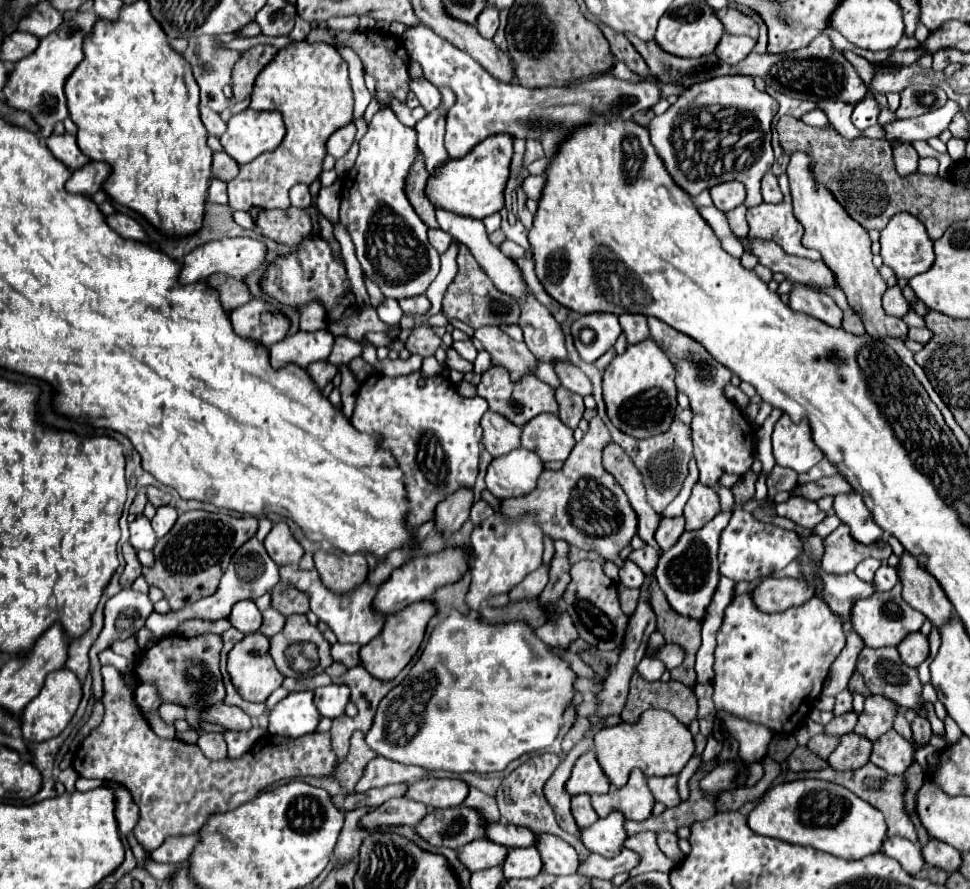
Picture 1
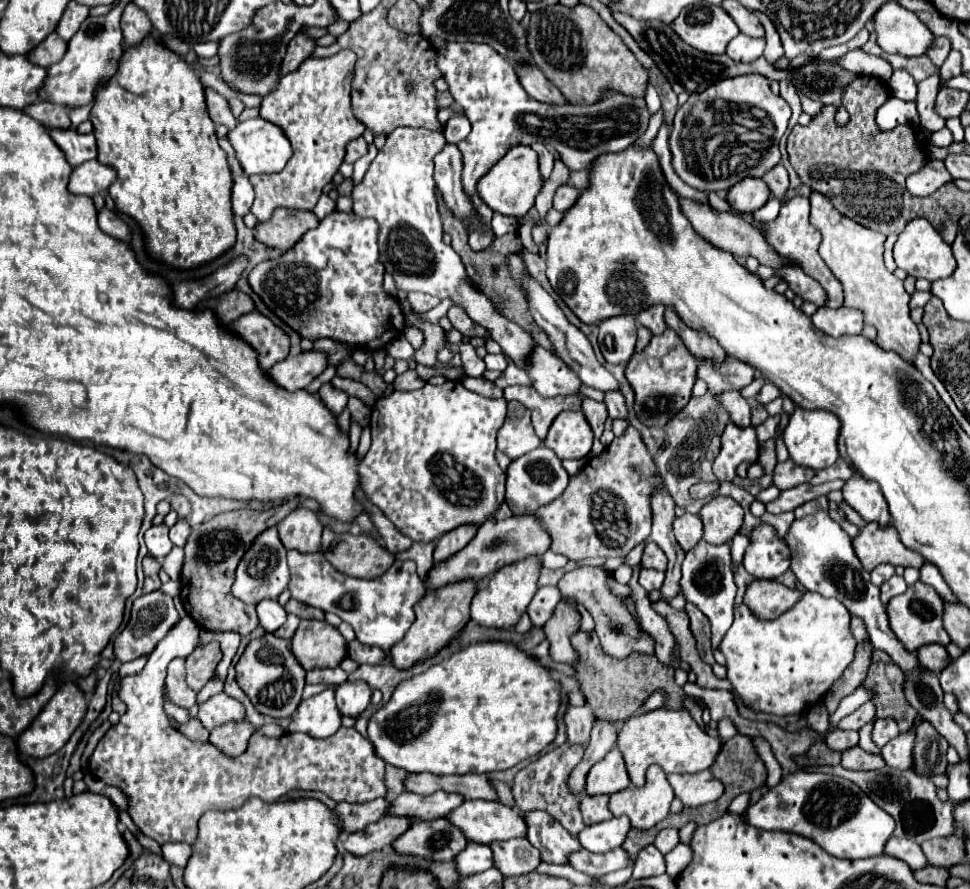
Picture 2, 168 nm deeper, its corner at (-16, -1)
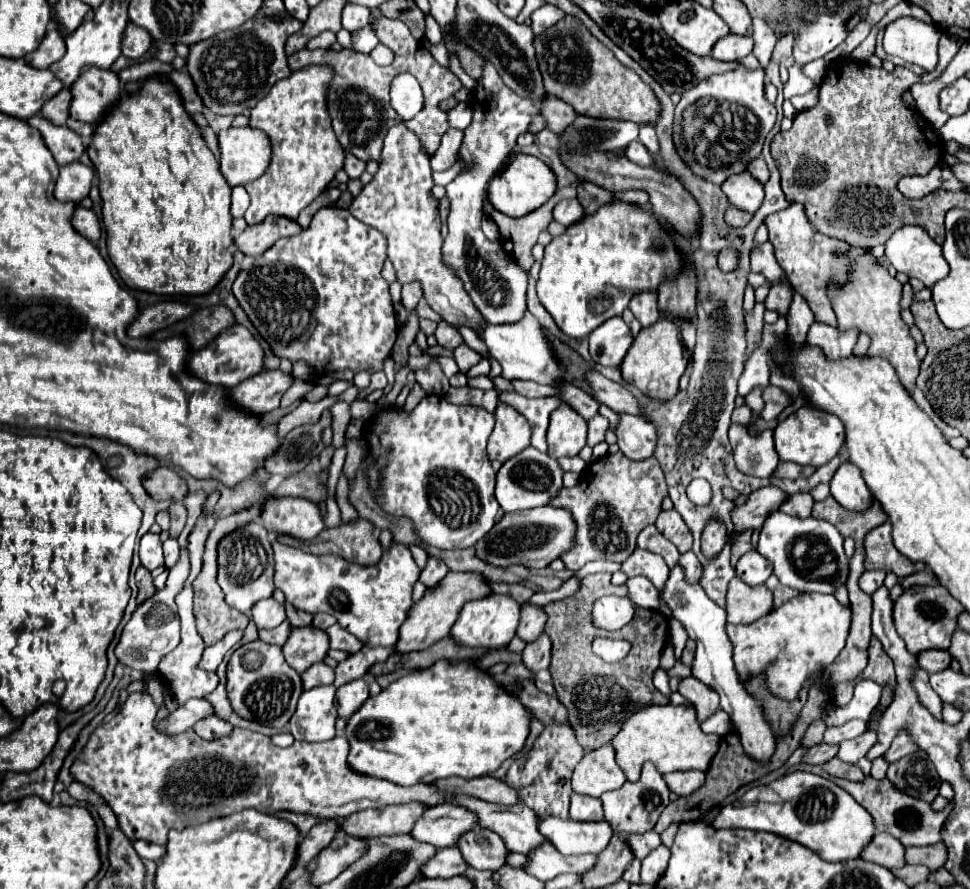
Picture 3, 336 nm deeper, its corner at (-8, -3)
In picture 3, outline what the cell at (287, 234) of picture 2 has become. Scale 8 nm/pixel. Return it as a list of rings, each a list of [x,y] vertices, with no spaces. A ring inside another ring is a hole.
[[[266,216],[262,224],[248,226],[236,240],[234,244],[238,250],[242,250],[248,256],[260,256],[272,244],[284,236],[294,236],[300,234],[302,226],[296,220],[288,220],[286,216]]]

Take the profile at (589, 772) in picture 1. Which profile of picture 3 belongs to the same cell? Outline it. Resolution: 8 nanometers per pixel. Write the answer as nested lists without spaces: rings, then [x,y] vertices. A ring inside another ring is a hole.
[[[610,744],[586,754],[572,774],[572,788],[576,794],[602,796],[608,790],[616,790],[626,782],[624,772],[614,760],[614,748]]]

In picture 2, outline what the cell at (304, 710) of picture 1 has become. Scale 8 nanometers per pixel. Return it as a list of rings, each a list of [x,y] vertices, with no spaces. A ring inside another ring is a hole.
[[[328,688],[312,698],[302,700],[288,730],[304,732],[312,738],[328,738],[340,728],[340,710],[334,700],[334,690]]]

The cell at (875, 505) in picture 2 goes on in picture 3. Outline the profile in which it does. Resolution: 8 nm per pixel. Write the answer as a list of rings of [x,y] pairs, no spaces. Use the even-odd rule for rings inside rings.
[[[842,462],[842,466],[836,470],[832,482],[830,482],[832,496],[836,502],[840,502],[846,510],[854,512],[864,512],[874,504],[874,498],[860,474],[860,470],[850,464]]]

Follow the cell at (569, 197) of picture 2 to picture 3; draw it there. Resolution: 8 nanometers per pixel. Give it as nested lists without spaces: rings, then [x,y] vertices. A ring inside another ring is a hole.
[[[560,200],[554,206],[554,220],[564,224],[564,226],[578,222],[582,216],[584,216],[584,210],[580,208],[578,200]]]

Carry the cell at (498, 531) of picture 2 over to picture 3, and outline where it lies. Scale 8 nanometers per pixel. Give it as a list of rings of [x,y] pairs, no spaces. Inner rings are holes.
[[[542,506],[528,512],[504,514],[504,518],[496,522],[492,530],[474,544],[474,550],[476,556],[490,566],[504,568],[512,564],[524,564],[528,568],[544,568],[572,546],[574,530],[576,524],[566,510]]]

